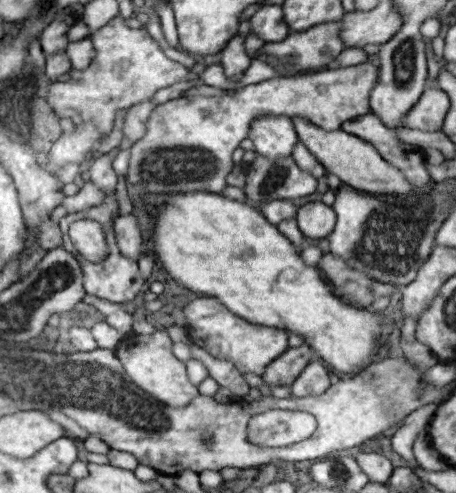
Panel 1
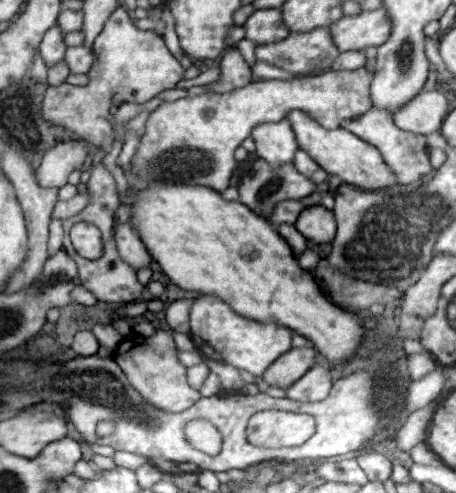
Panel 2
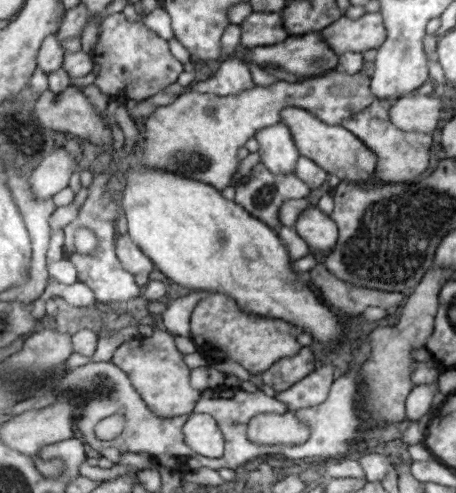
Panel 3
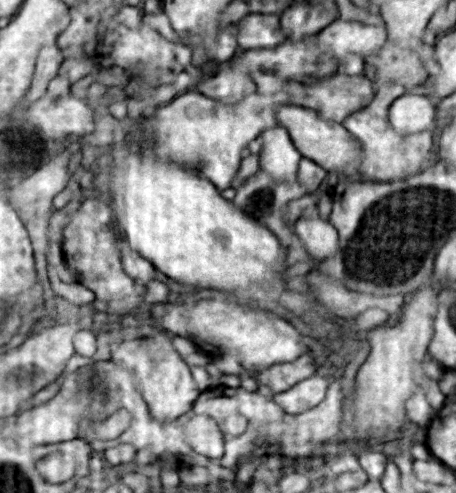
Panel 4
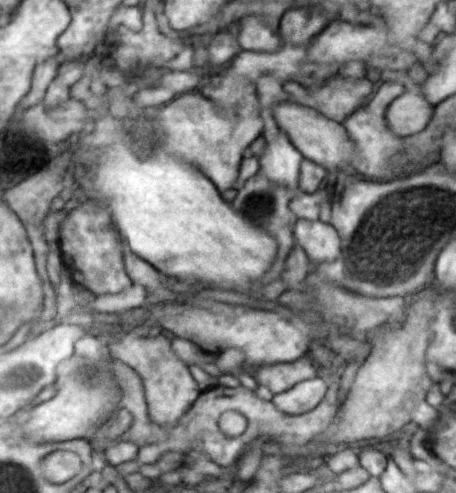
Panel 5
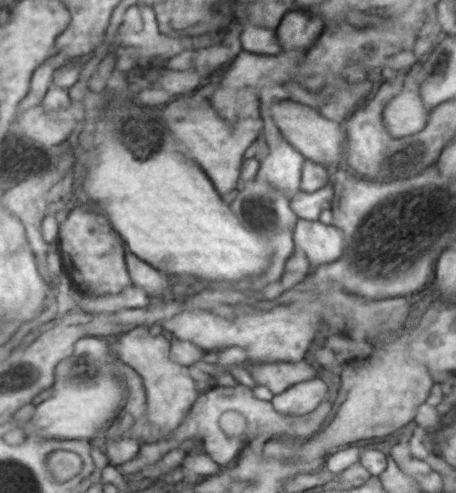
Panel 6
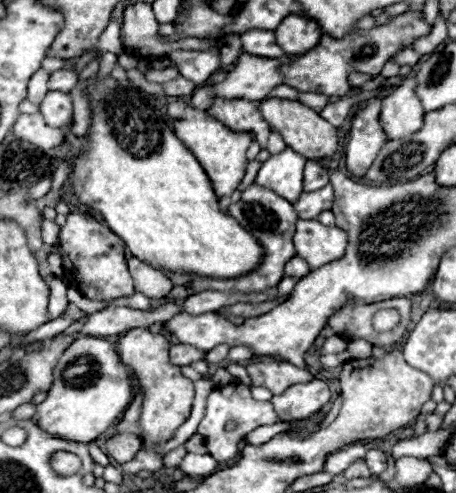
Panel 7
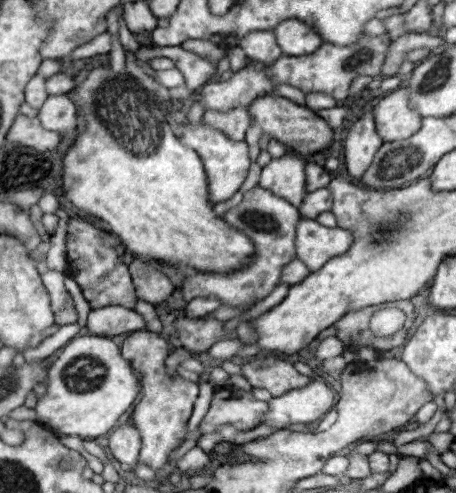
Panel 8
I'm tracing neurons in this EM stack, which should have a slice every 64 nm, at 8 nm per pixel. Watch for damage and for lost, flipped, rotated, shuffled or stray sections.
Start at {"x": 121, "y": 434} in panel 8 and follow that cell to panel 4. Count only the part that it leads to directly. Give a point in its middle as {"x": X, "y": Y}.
{"x": 124, "y": 454}

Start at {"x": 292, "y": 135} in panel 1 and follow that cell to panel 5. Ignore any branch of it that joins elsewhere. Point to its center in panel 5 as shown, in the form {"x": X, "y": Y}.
{"x": 281, "y": 164}

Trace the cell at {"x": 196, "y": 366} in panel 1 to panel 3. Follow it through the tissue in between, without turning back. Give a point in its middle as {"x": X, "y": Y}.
{"x": 200, "y": 376}

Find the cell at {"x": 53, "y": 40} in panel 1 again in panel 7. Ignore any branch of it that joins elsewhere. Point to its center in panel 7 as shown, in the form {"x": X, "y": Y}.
{"x": 37, "y": 89}

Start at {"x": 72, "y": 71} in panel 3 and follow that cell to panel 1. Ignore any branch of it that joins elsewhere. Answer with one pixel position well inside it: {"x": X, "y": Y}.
{"x": 81, "y": 54}

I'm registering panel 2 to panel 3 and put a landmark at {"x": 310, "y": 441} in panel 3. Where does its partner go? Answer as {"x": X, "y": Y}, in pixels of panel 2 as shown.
{"x": 310, "y": 441}

